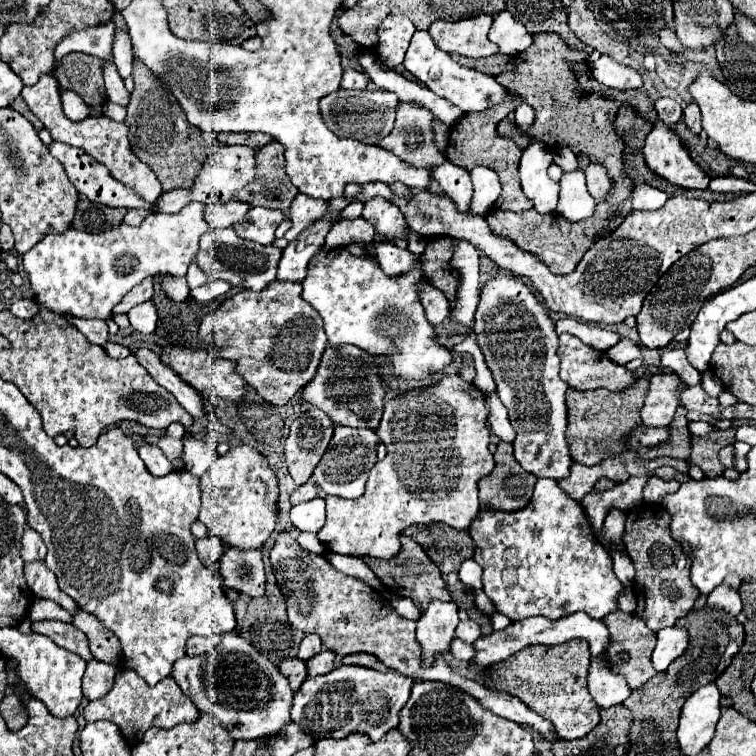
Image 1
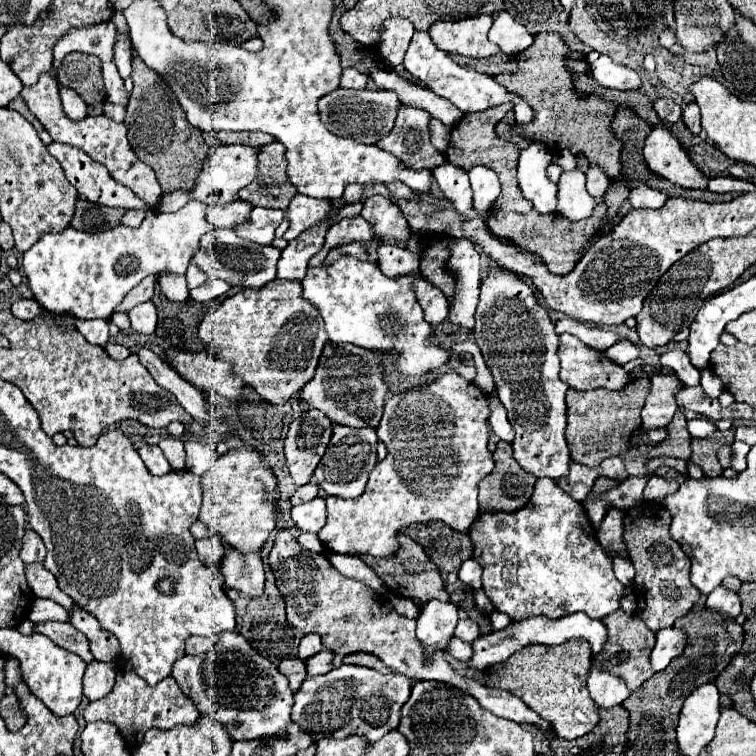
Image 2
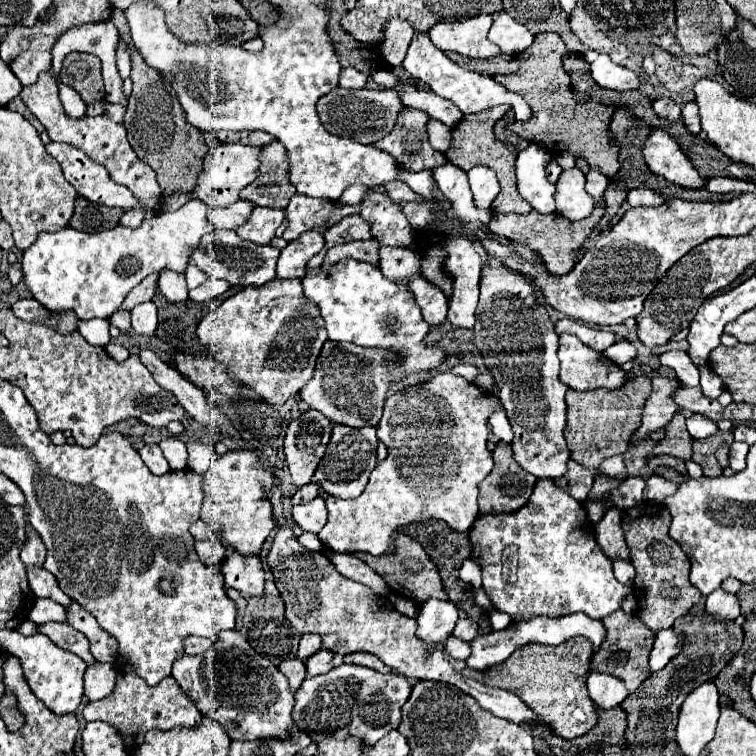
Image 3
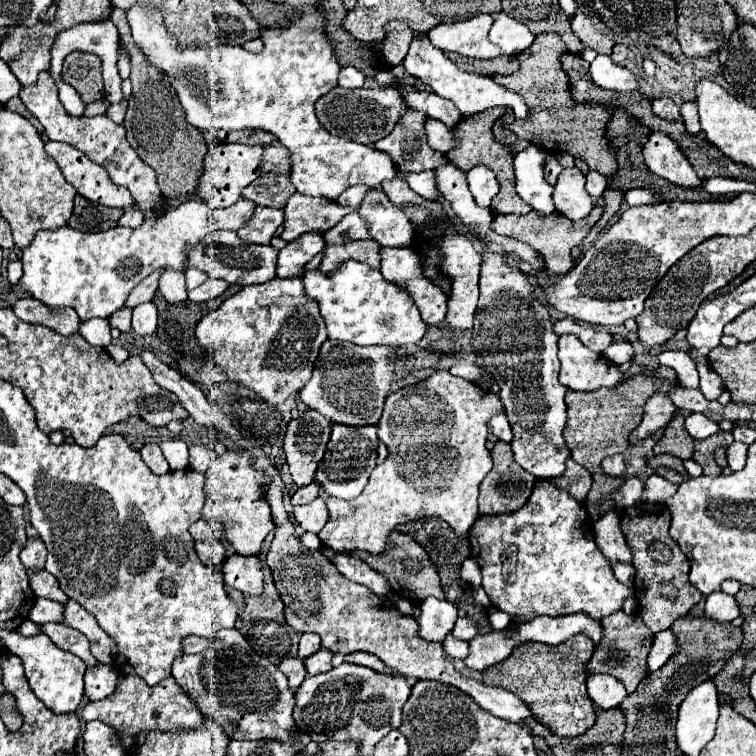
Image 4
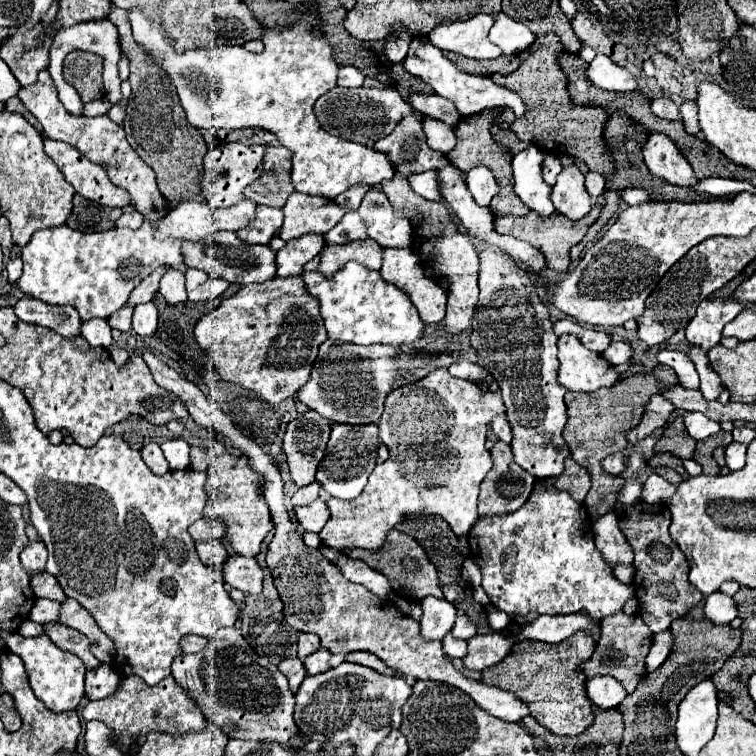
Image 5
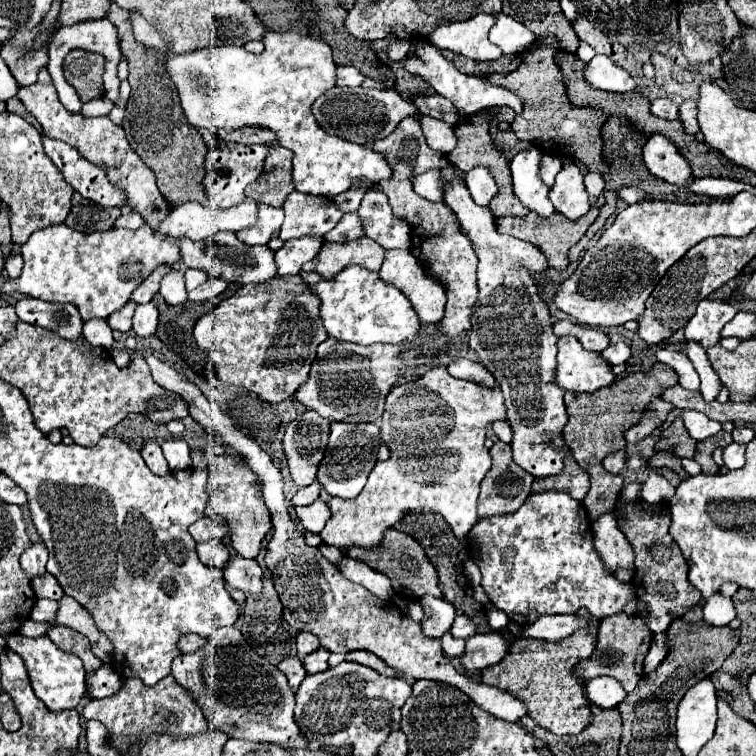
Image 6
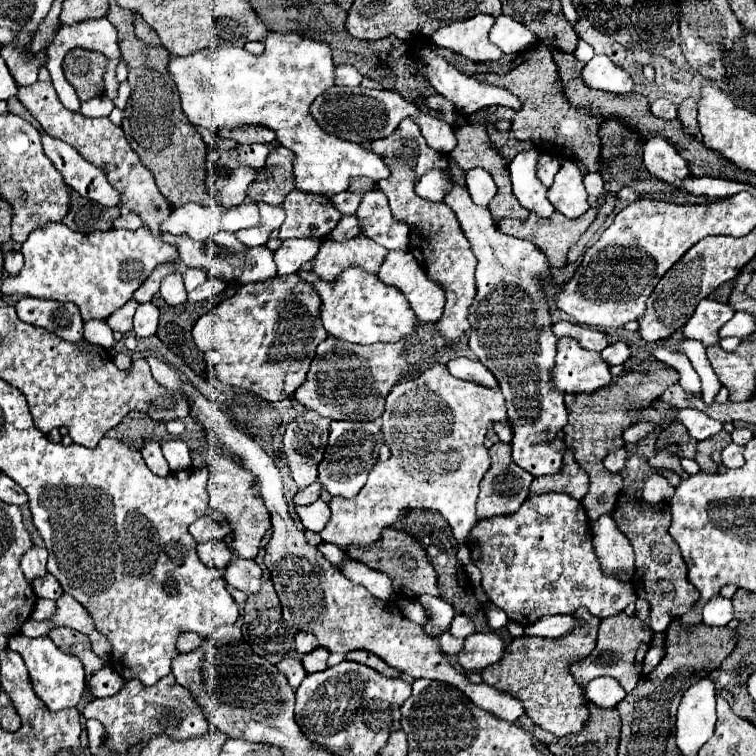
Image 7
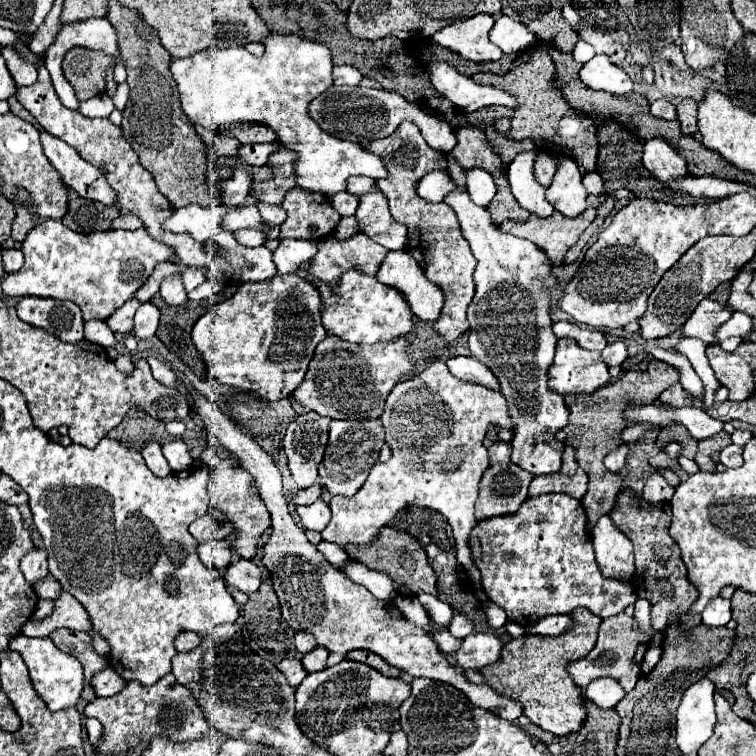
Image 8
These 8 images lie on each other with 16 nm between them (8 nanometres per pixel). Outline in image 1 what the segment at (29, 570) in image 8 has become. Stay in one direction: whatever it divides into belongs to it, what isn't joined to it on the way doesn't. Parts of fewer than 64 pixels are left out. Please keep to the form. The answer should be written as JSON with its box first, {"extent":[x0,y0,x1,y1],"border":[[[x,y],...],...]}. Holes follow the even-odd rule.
{"extent":[20,528,46,562],"border":[[[26,528],[24,530],[20,556],[22,556],[24,562],[44,560],[44,556],[46,556],[46,544],[42,542],[42,538],[40,538],[40,534],[36,530],[32,530],[32,528]]]}

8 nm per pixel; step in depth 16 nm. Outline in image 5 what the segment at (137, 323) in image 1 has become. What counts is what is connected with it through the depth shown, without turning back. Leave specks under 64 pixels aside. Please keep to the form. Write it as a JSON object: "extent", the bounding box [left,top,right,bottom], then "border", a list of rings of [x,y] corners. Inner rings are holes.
{"extent":[132,302,158,336],"border":[[[152,302],[148,304],[138,304],[134,308],[134,316],[132,316],[132,330],[138,336],[152,336],[156,332],[158,326],[158,310]]]}

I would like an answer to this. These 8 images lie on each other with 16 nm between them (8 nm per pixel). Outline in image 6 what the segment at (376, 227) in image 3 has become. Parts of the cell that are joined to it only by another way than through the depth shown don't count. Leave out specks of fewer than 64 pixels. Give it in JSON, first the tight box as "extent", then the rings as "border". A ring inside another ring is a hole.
{"extent":[358,190,410,248],"border":[[[368,190],[358,208],[366,236],[384,248],[410,248],[410,226],[392,214],[382,190]]]}

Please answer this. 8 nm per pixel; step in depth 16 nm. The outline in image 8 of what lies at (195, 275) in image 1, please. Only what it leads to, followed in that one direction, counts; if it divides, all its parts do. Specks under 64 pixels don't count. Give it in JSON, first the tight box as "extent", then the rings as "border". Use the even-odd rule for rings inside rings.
{"extent":[182,268,206,292],"border":[[[188,268],[188,270],[184,270],[184,272],[182,272],[182,284],[184,284],[186,292],[194,290],[196,286],[200,286],[204,280],[206,280],[206,278],[204,278],[204,274],[202,274],[200,270],[196,270],[196,268]]]}

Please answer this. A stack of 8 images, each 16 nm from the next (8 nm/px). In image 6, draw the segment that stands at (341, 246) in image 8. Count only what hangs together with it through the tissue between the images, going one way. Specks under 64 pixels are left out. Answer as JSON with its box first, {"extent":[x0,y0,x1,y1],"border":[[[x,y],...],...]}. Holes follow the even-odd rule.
{"extent":[314,236,386,280],"border":[[[366,236],[348,242],[324,242],[316,256],[318,262],[314,272],[324,276],[324,280],[332,280],[332,276],[336,276],[336,272],[342,272],[348,264],[360,264],[370,272],[378,272],[384,254],[386,248]]]}

